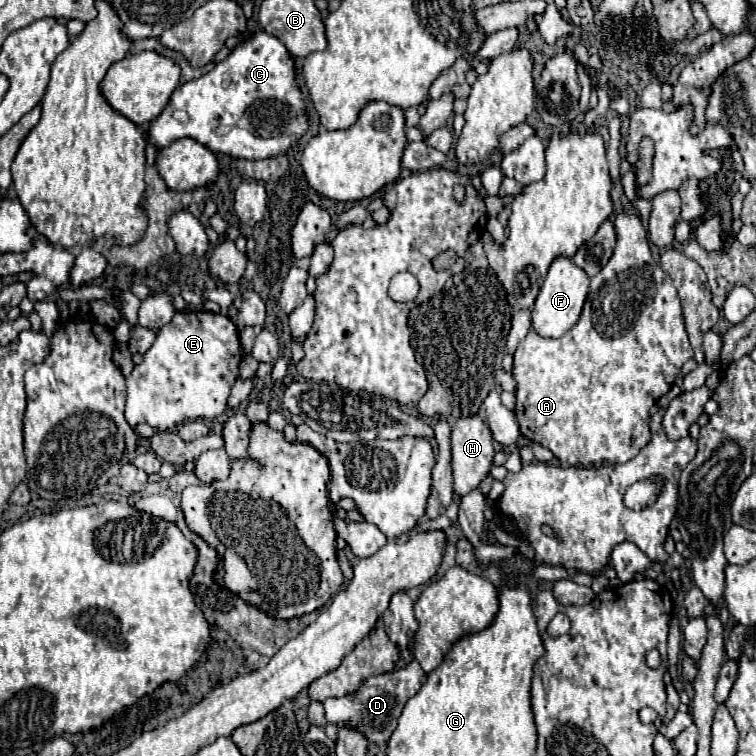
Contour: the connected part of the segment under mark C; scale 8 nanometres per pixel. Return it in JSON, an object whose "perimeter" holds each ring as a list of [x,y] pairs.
{"perimeter":[[[259,29],[237,45],[233,53],[225,61],[217,63],[209,73],[187,81],[183,87],[179,85],[173,91],[167,107],[149,123],[149,141],[157,149],[163,149],[181,137],[191,137],[207,145],[211,151],[225,153],[233,159],[269,159],[287,153],[287,149],[299,141],[307,129],[307,105],[295,81],[295,61],[277,37]]]}

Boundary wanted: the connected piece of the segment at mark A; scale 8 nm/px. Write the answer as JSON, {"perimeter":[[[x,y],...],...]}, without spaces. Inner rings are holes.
{"perimeter":[[[623,209],[615,215],[613,227],[617,233],[617,247],[609,263],[591,279],[579,323],[559,339],[539,337],[531,329],[513,357],[511,373],[517,381],[515,415],[521,433],[547,447],[563,467],[593,467],[633,459],[651,441],[651,407],[671,389],[683,363],[693,357],[677,289],[653,259],[647,229],[639,219],[637,209]]]}

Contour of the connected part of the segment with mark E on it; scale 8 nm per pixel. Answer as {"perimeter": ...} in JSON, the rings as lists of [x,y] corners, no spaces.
{"perimeter":[[[179,311],[145,353],[143,363],[135,365],[127,377],[125,417],[131,427],[149,423],[159,431],[171,431],[185,421],[215,419],[227,407],[227,397],[237,381],[243,349],[237,325],[209,311]]]}

